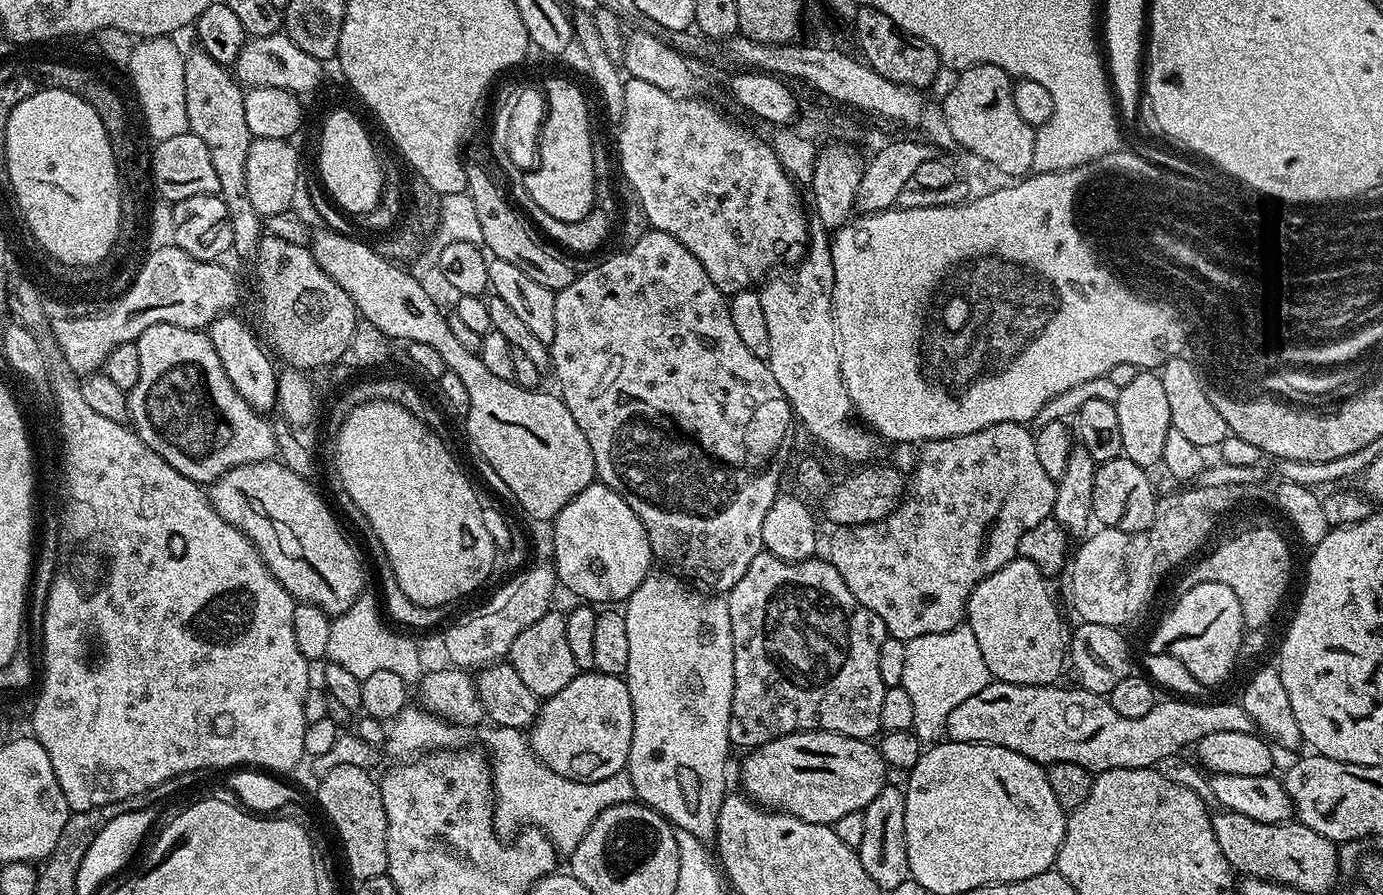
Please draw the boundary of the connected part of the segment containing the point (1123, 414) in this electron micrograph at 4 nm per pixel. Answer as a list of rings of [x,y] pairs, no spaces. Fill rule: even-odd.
[[[1140,370],[1136,378],[1115,393],[1118,410],[1118,427],[1122,433],[1122,455],[1140,468],[1152,470],[1162,461],[1162,449],[1166,446],[1166,434],[1172,429],[1170,405],[1159,375],[1152,370]]]

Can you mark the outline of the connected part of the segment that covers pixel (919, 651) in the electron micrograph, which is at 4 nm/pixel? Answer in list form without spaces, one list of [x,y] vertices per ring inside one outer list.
[[[966,624],[942,634],[922,635],[907,641],[906,646],[901,687],[913,703],[914,722],[911,729],[921,743],[930,744],[943,735],[950,711],[971,695],[978,694],[992,679],[978,640]]]

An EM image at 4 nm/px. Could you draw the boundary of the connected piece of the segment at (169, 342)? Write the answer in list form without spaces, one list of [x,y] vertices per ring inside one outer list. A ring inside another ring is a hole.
[[[159,324],[158,326],[150,326],[150,330],[143,332],[134,343],[138,346],[138,382],[134,382],[134,386],[126,393],[131,427],[140,435],[142,442],[146,442],[146,446],[150,446],[150,450],[154,450],[154,454],[158,454],[166,462],[170,462],[170,466],[174,466],[174,470],[178,470],[178,474],[190,478],[195,484],[208,486],[211,485],[213,480],[218,479],[222,474],[226,474],[232,468],[237,468],[243,464],[271,460],[277,455],[277,429],[272,428],[268,418],[265,418],[259,412],[255,412],[246,402],[246,398],[242,398],[242,394],[238,394],[238,390],[234,390],[230,378],[226,378],[226,370],[222,370],[218,350],[214,350],[207,331]]]

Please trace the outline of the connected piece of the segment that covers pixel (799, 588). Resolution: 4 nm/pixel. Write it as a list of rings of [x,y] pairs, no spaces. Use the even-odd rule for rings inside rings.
[[[765,551],[760,552],[758,558],[750,562],[750,570],[742,574],[738,586],[734,586],[727,593],[726,599],[730,610],[730,630],[734,638],[734,694],[728,723],[729,745],[736,747],[737,744],[743,750],[751,750],[791,732],[837,732],[850,738],[871,741],[881,731],[885,686],[882,674],[878,674],[878,650],[882,650],[882,642],[889,634],[882,618],[878,618],[874,610],[866,610],[866,606],[862,606],[862,602],[858,602],[858,598],[850,594],[850,586],[842,582],[842,574],[838,574],[838,570],[834,570],[834,566],[827,559],[813,558],[793,562],[779,560],[777,556]]]

